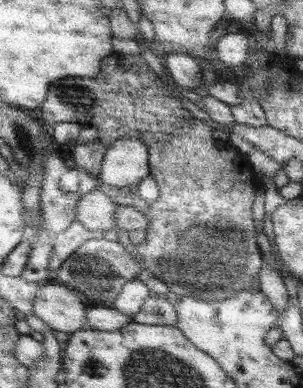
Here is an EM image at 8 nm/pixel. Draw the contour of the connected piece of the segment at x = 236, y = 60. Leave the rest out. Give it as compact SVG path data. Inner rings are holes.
M246 31L222 36L215 44L217 61L226 69L244 64L249 58L248 42L250 42L250 34Z

